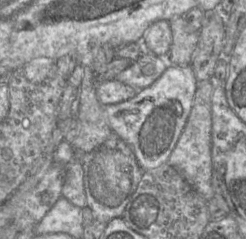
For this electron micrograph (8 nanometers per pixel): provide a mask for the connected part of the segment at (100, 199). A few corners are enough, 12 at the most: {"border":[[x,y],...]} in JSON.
{"border":[[112,131],[81,154],[94,220],[122,217],[143,175]]}

